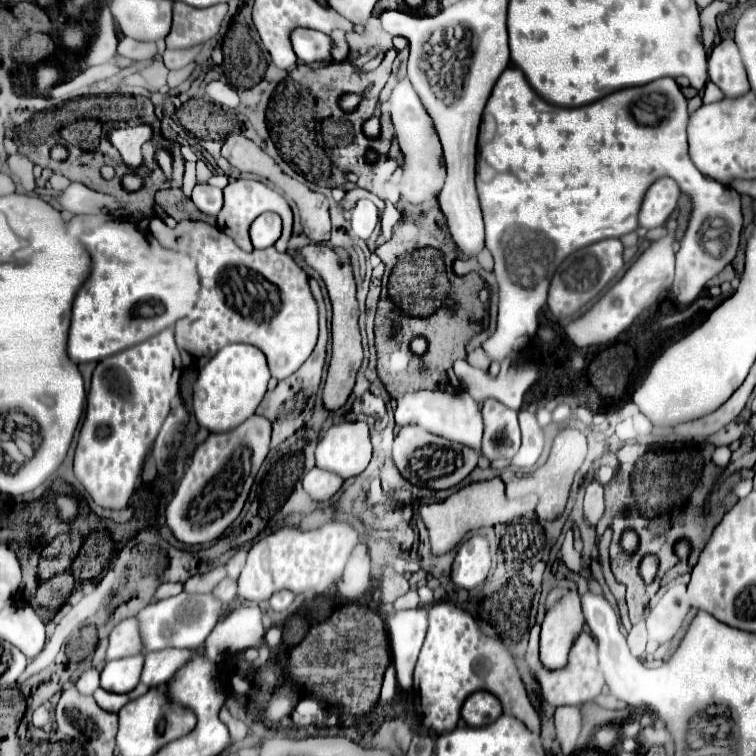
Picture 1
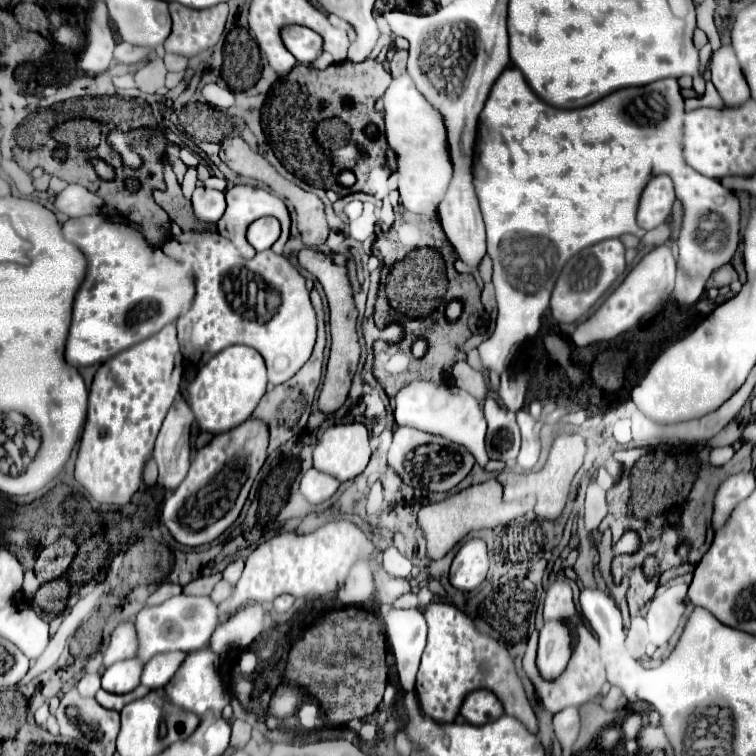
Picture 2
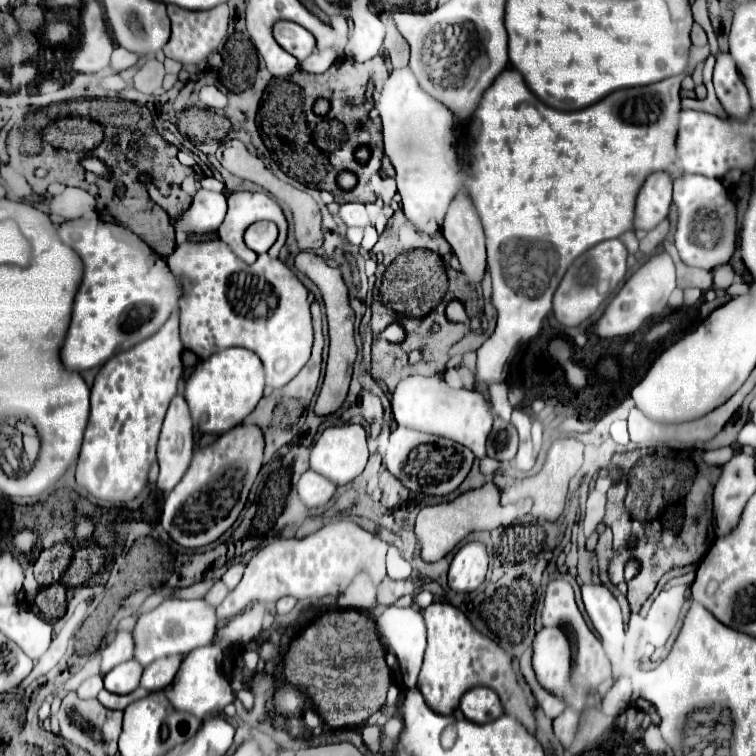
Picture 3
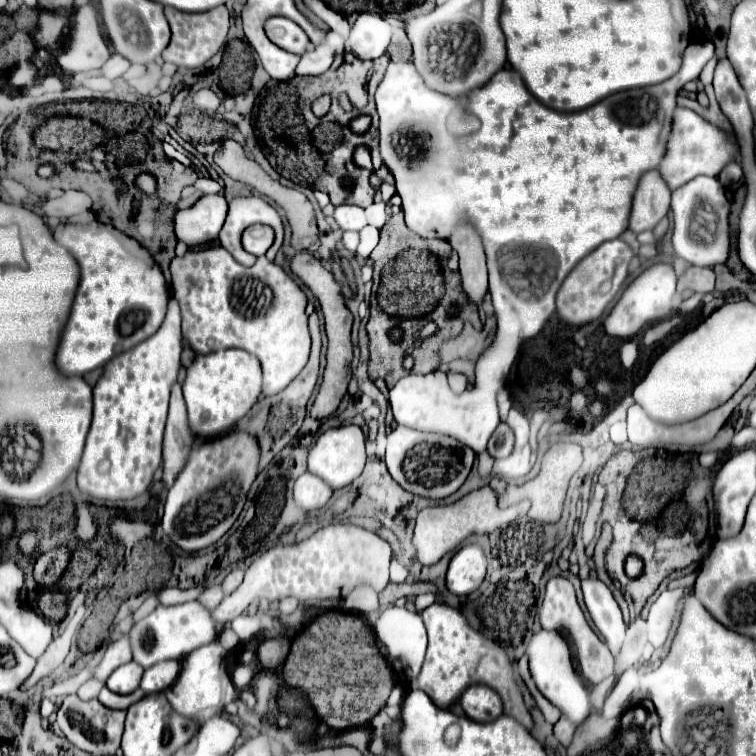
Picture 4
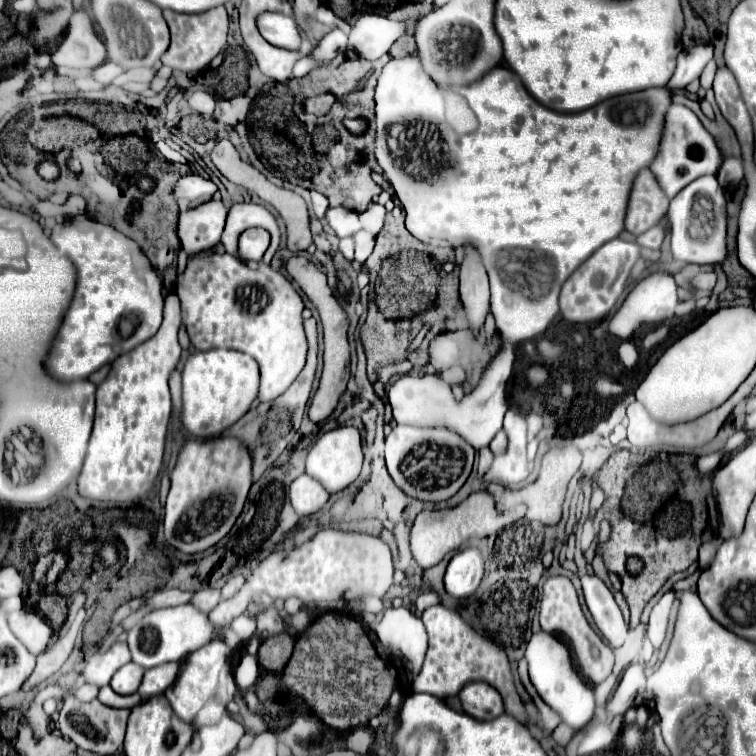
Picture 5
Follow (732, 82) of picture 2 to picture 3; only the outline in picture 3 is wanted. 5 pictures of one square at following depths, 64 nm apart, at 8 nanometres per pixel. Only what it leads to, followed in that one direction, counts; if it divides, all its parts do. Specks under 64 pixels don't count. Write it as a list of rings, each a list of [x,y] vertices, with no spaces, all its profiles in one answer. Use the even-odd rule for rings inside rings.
[[[720,52],[716,56],[714,88],[716,88],[718,100],[722,102],[724,110],[730,116],[744,118],[750,112],[750,96],[736,70],[736,62],[730,56],[730,52]]]

